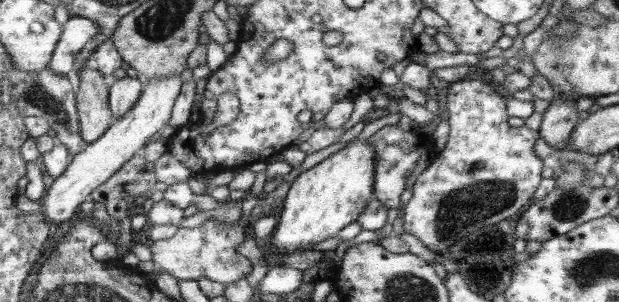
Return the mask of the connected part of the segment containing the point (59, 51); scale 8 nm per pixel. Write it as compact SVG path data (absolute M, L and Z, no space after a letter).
M83 16L71 17L65 24L57 46L53 50L53 56L49 62L51 70L59 74L71 75L75 66L74 58L83 46L93 41L93 37L99 33L99 26Z

